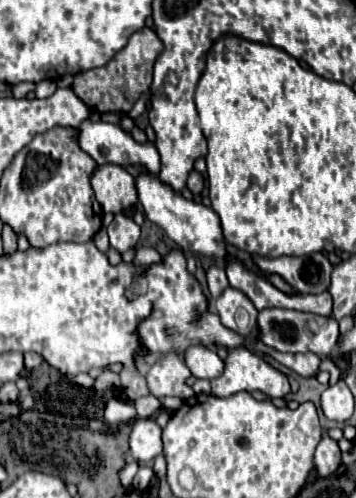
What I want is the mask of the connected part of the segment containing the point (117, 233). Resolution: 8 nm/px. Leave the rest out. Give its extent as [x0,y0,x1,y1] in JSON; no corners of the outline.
[107,213,141,253]

